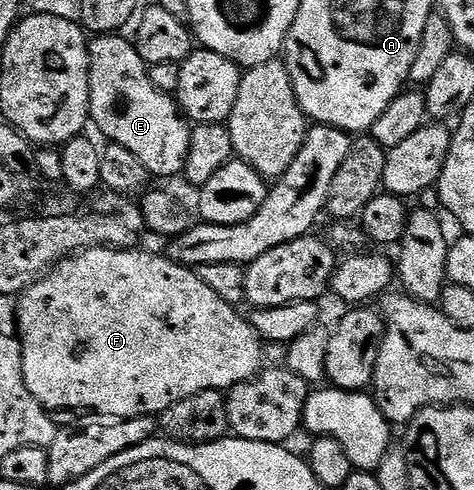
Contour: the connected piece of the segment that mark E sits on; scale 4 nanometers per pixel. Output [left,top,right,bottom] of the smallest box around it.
[89,36,191,178]

